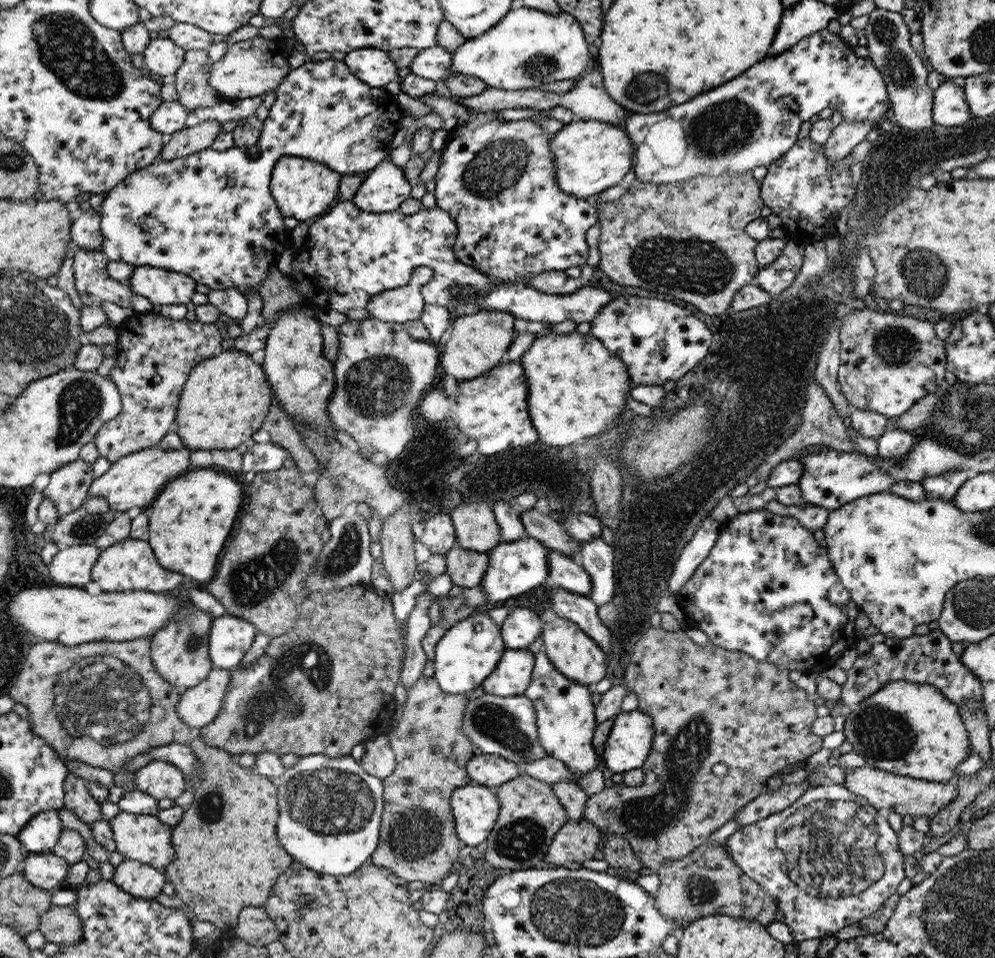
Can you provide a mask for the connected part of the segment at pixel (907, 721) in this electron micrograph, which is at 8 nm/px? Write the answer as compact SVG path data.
M906 680L890 682L887 686L884 686L881 690L878 690L876 694L870 696L867 700L864 700L860 704L851 705L851 711L846 715L844 733L846 733L846 741L850 742L853 746L853 750L858 755L862 755L866 759L866 765L872 768L876 768L886 772L893 772L900 776L909 776L910 778L920 780L930 780L938 782L957 782L958 780L958 768L963 761L969 758L971 752L970 740L968 739L968 731L964 727L962 716L958 711L958 705L952 703L948 698L945 698L939 691L938 688L931 686L930 684L921 683L908 683Z

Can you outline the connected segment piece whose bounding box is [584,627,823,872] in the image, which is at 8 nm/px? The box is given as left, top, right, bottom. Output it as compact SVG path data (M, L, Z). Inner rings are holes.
M652 627L639 640L632 658L626 665L627 668L618 675L618 678L624 680L627 688L638 697L638 709L650 716L655 730L652 751L646 763L642 766L644 782L640 786L626 786L623 783L615 784L613 787L605 787L598 794L590 795L588 802L586 802L584 819L597 826L602 834L624 836L628 840L628 843L630 843L638 860L642 862L645 868L648 868L652 872L656 872L662 867L664 861L668 861L668 859L680 859L694 851L694 849L707 844L710 834L721 826L724 826L729 820L732 820L734 814L740 808L746 806L748 802L752 802L752 800L761 794L761 788L764 788L764 785L774 773L780 774L788 766L794 766L794 764L800 765L799 769L804 769L807 760L822 748L823 737L812 732L812 724L819 717L818 713L816 713L815 701L810 700L808 692L801 690L794 682L790 681L788 669L782 669L774 664L761 662L742 652L730 652L712 643L706 644L706 646L698 646L698 644L694 644L693 640L690 639L685 627L676 632L668 632L668 630L663 630L661 627ZM718 763L722 763L728 768L726 775L717 776L712 773L712 767Z

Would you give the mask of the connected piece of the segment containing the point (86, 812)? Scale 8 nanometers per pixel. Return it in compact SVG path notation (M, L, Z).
M73 773L65 780L65 808L73 811L88 826L103 818L101 803L90 794L88 781Z

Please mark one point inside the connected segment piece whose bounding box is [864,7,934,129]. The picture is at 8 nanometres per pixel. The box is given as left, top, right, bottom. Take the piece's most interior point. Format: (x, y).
(905, 72)

